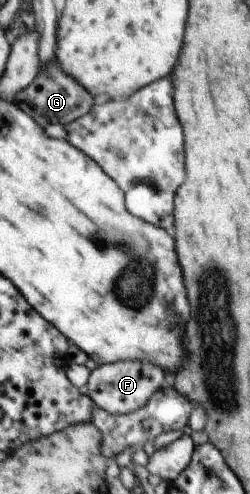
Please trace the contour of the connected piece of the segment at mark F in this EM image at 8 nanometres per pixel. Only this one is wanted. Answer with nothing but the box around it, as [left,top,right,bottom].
[87,361,164,415]

